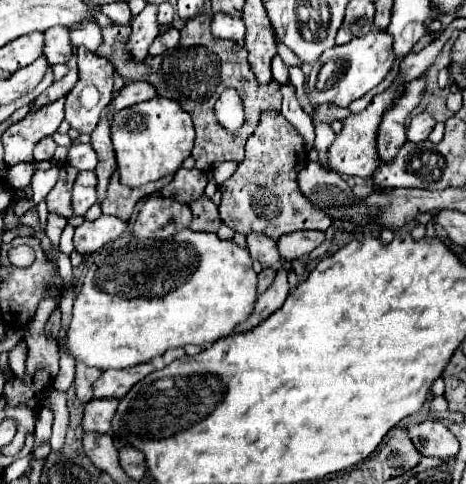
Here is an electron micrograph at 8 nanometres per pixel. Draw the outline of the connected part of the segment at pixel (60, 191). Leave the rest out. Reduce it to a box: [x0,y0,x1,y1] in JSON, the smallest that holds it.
[46,166,78,217]

